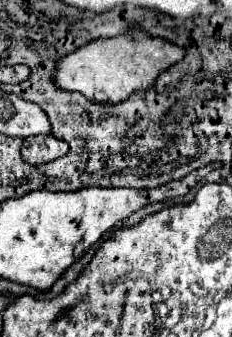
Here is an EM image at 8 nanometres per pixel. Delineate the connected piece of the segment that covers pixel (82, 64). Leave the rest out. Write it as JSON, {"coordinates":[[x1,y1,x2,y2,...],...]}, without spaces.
{"coordinates":[[132,31,128,35,118,35,110,39,96,39,74,53,62,57,56,67,56,85,66,91,80,91,94,103,120,103,130,93,138,89,148,89,154,85,154,79,180,61,184,49,172,45,164,39,152,39,142,31]]}

